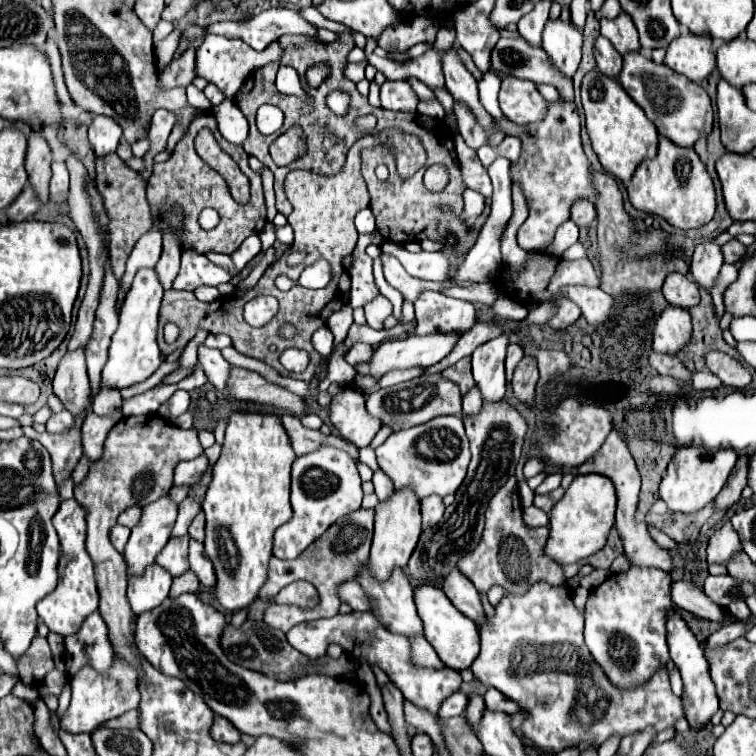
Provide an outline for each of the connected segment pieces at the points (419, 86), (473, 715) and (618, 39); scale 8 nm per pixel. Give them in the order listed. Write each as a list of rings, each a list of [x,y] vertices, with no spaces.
[[[410,76],[410,78],[406,78],[406,80],[408,80],[410,86],[416,90],[416,94],[418,94],[420,100],[430,100],[430,98],[434,98],[432,92],[430,92],[430,88],[428,88],[426,84],[422,84],[418,78],[412,78],[412,76]]]
[[[470,694],[470,704],[468,704],[468,710],[466,710],[464,716],[468,718],[468,724],[474,728],[474,732],[476,732],[476,726],[480,722],[482,710],[484,710],[484,698],[476,696],[476,694]]]
[[[620,14],[616,20],[600,20],[600,34],[604,38],[608,38],[620,54],[640,50],[636,26],[624,14]]]

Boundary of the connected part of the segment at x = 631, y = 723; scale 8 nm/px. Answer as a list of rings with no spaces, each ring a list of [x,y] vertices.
[[[536,582],[522,596],[504,594],[504,598],[494,606],[494,616],[488,618],[480,626],[480,654],[472,664],[474,678],[482,684],[494,686],[510,700],[522,704],[522,710],[528,712],[526,722],[522,724],[522,734],[532,746],[542,752],[556,754],[564,748],[576,746],[586,750],[588,746],[600,746],[604,740],[612,736],[612,732],[620,732],[620,736],[628,736],[632,732],[640,732],[646,726],[654,726],[658,732],[674,726],[676,720],[684,718],[682,700],[672,694],[666,666],[662,664],[656,674],[642,686],[634,690],[620,690],[616,684],[604,676],[602,668],[596,664],[592,654],[584,644],[584,612],[580,612],[572,602],[570,588],[550,586],[548,582]]]

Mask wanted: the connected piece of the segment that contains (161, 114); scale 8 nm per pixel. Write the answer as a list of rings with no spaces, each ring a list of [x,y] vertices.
[[[156,110],[154,116],[152,116],[150,130],[148,130],[150,148],[148,148],[148,152],[142,156],[146,168],[140,172],[140,176],[142,176],[146,182],[148,182],[150,174],[152,174],[154,156],[166,148],[166,140],[168,140],[168,136],[170,136],[170,132],[172,132],[174,122],[176,122],[176,116],[172,116],[172,112],[168,112],[168,110]]]

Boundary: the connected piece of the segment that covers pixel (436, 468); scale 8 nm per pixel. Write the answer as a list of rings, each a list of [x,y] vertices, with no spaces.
[[[436,416],[424,424],[392,432],[384,444],[376,448],[380,468],[392,478],[394,488],[412,486],[418,498],[430,494],[454,494],[464,482],[470,464],[470,444],[460,416]]]

